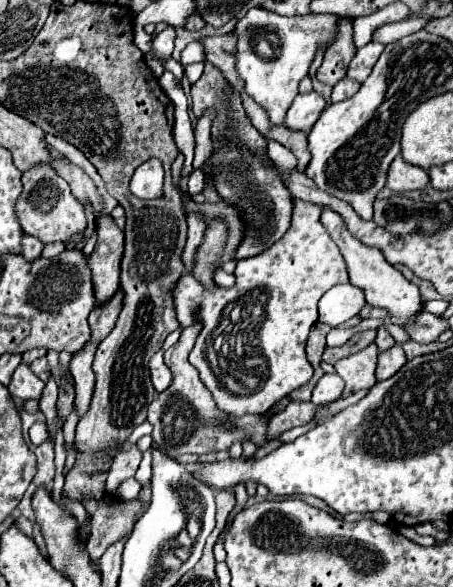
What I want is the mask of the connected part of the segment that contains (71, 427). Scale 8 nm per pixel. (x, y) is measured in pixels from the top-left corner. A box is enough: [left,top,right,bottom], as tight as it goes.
[63,410,79,444]

